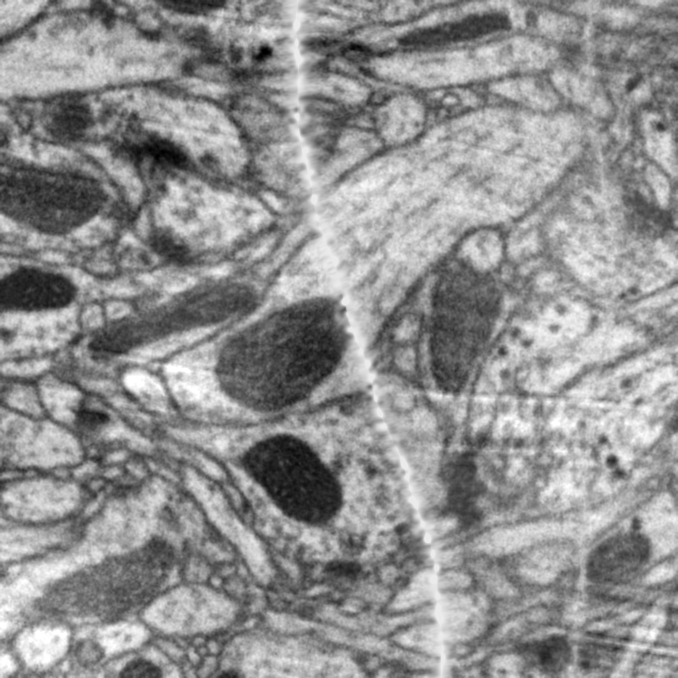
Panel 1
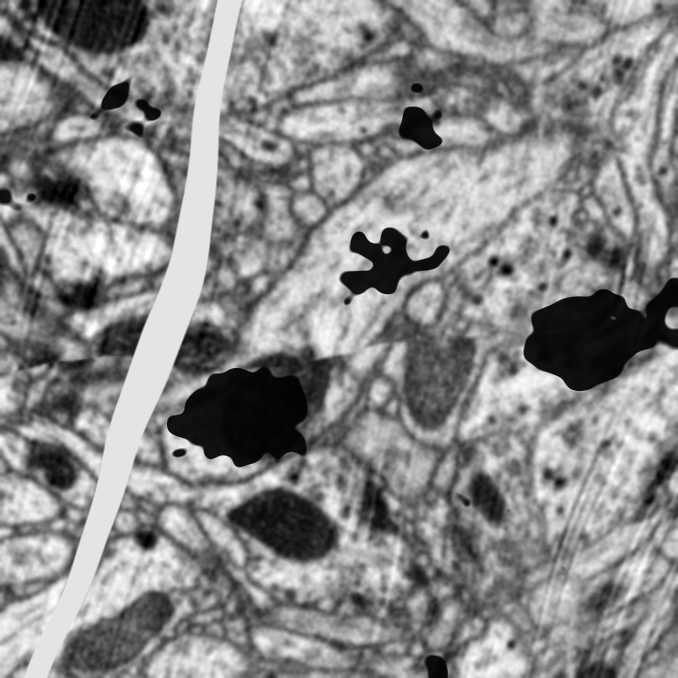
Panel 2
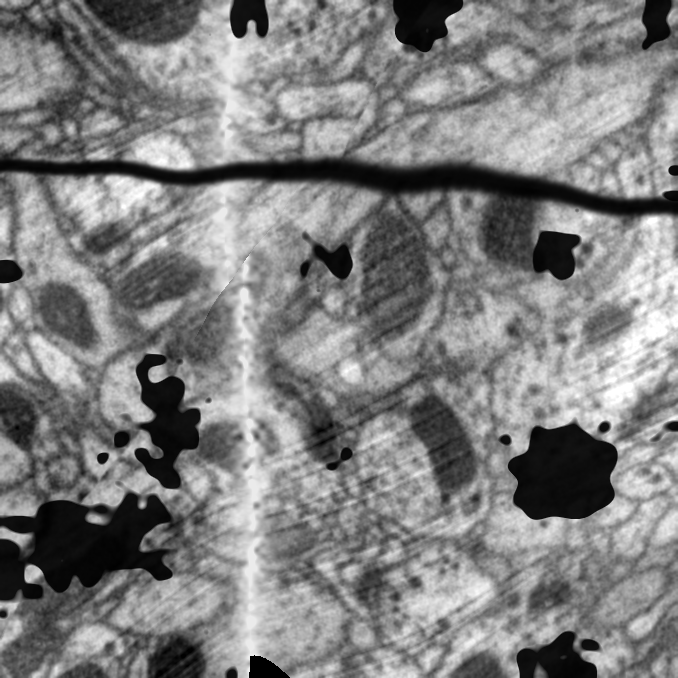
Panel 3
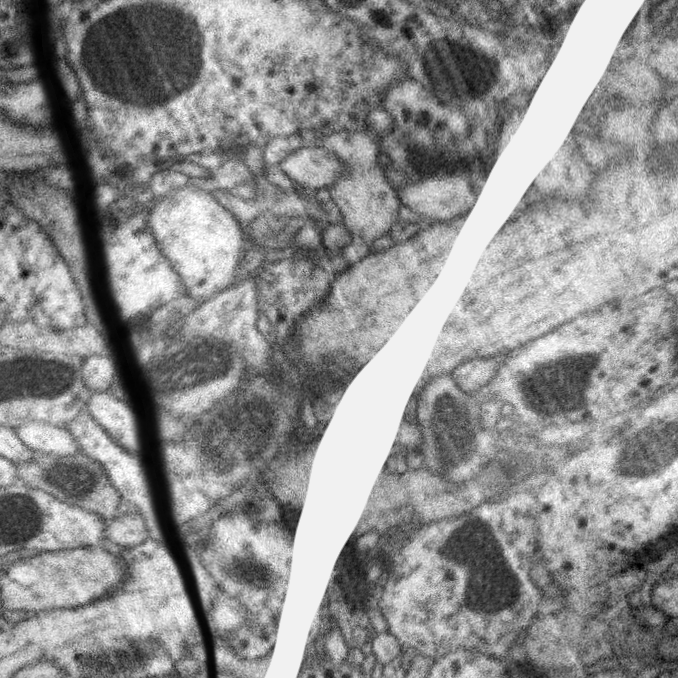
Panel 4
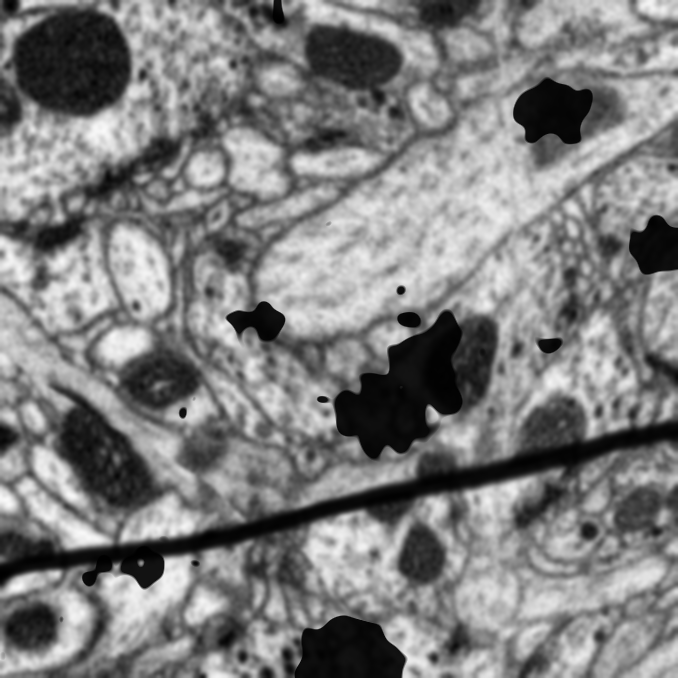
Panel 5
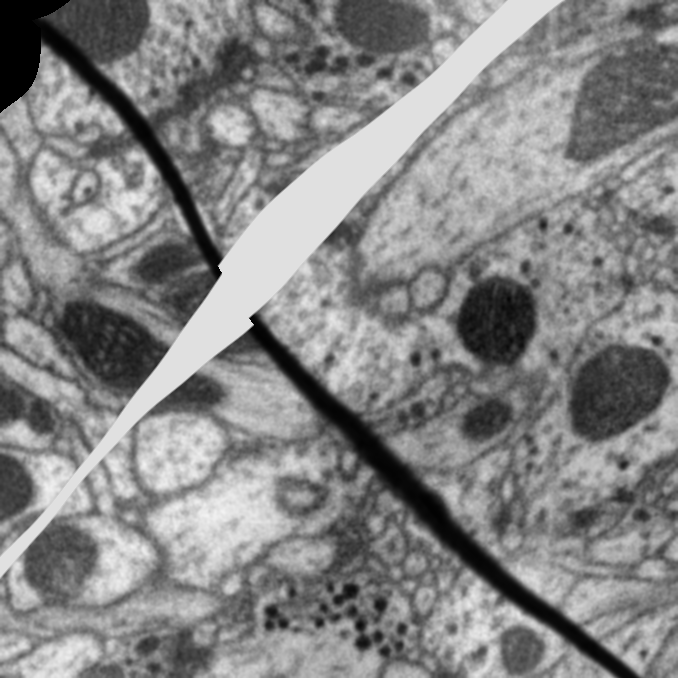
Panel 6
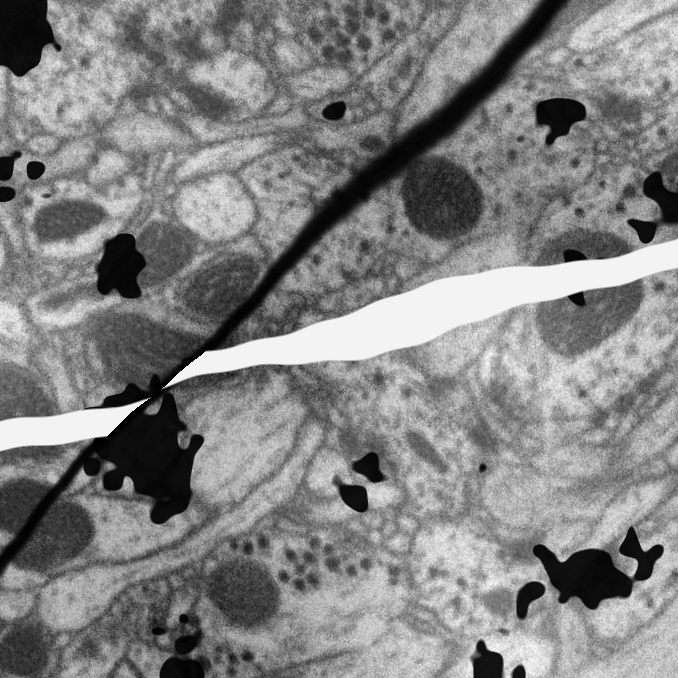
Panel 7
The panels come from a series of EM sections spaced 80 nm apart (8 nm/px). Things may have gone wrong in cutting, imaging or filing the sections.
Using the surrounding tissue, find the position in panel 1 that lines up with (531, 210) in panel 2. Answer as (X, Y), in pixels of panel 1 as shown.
(588, 173)

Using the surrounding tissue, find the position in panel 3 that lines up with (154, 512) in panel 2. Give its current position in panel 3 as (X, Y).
(93, 466)

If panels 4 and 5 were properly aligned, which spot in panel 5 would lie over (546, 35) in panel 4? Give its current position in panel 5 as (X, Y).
(448, 25)

